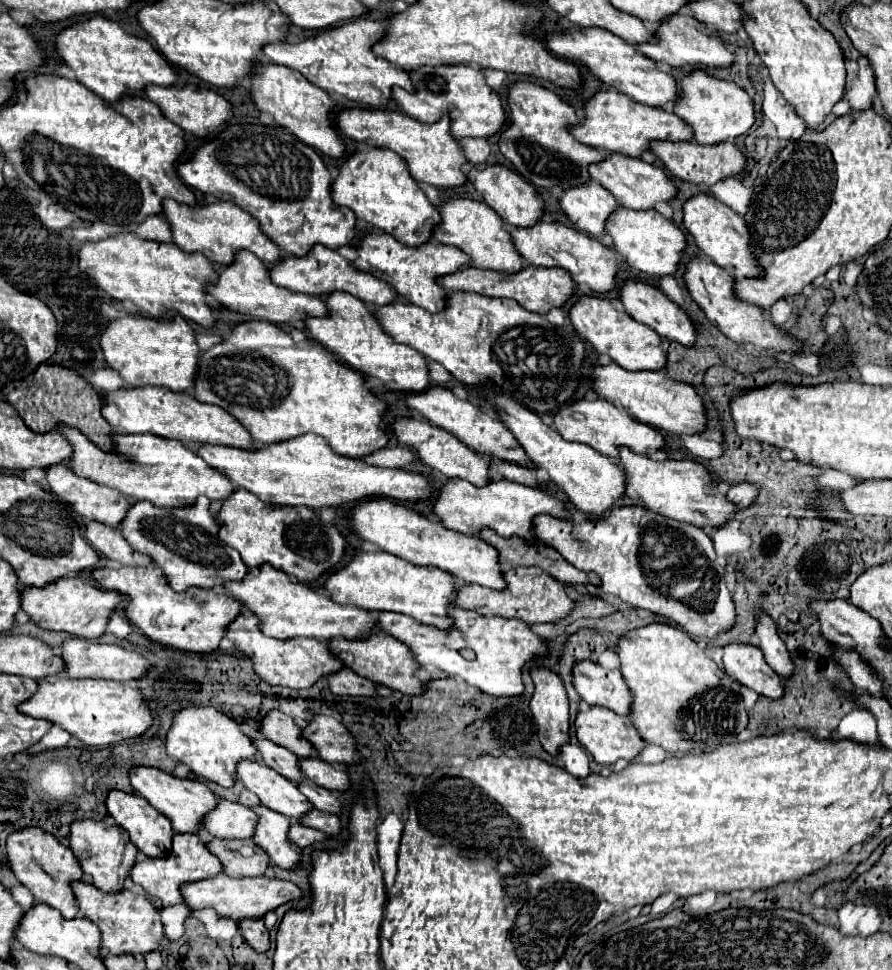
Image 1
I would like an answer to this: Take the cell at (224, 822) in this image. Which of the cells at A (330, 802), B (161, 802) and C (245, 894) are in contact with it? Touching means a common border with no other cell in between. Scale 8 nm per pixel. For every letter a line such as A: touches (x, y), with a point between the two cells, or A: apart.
A: apart
B: touches (207, 813)
C: apart

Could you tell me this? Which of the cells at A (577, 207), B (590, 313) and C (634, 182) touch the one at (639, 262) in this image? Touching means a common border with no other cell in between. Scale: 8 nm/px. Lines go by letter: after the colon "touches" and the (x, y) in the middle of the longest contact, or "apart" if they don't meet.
A: touches (608, 217)
B: apart
C: touches (635, 209)

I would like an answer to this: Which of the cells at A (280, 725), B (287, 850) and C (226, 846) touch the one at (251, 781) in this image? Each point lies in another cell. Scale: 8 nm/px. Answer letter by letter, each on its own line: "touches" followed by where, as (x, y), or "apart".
A: apart
B: touches (277, 812)
C: apart

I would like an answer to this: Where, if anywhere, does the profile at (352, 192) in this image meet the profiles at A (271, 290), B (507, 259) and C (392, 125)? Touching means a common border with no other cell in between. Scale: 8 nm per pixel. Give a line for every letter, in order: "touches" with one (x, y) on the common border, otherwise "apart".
A: apart
B: touches (437, 223)
C: touches (398, 155)

